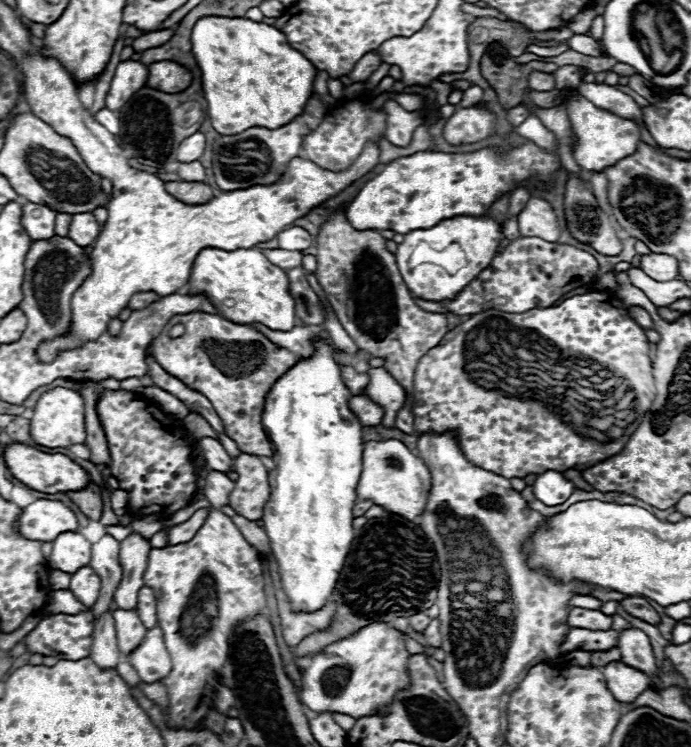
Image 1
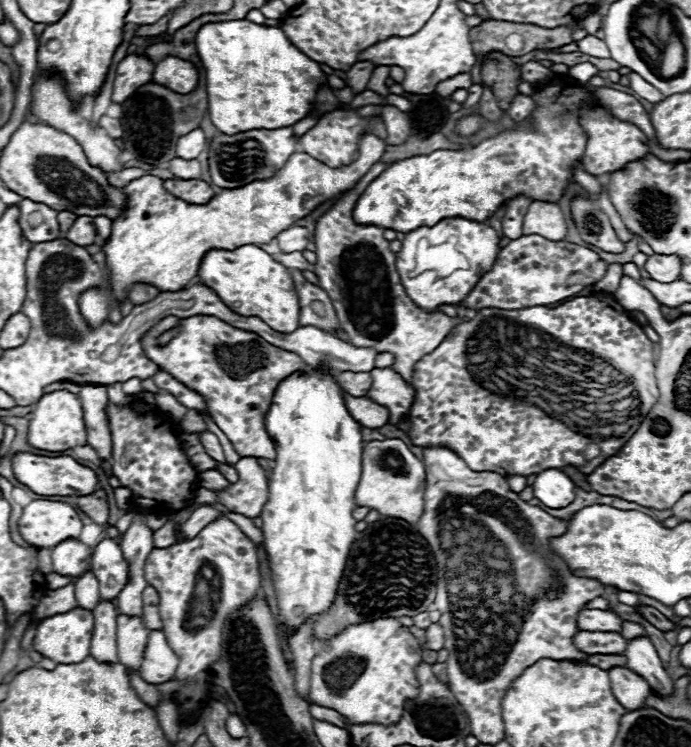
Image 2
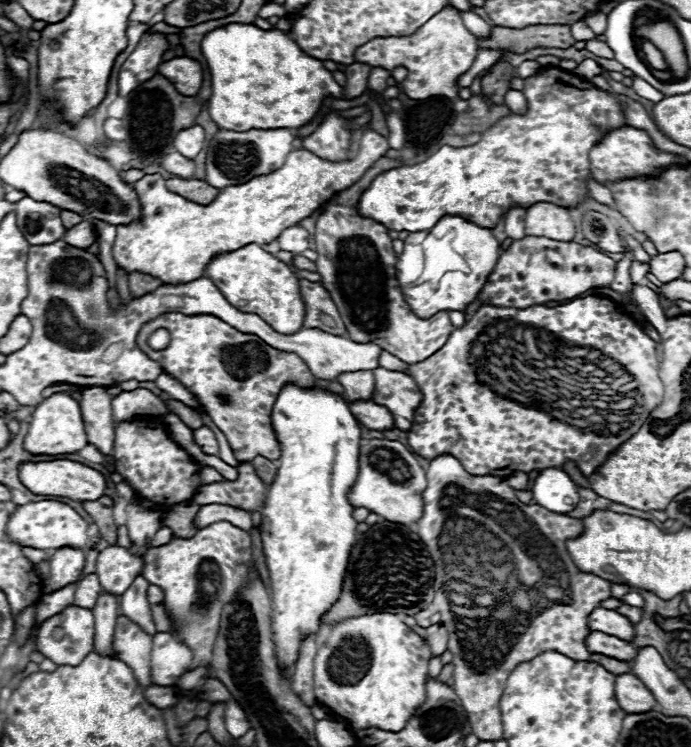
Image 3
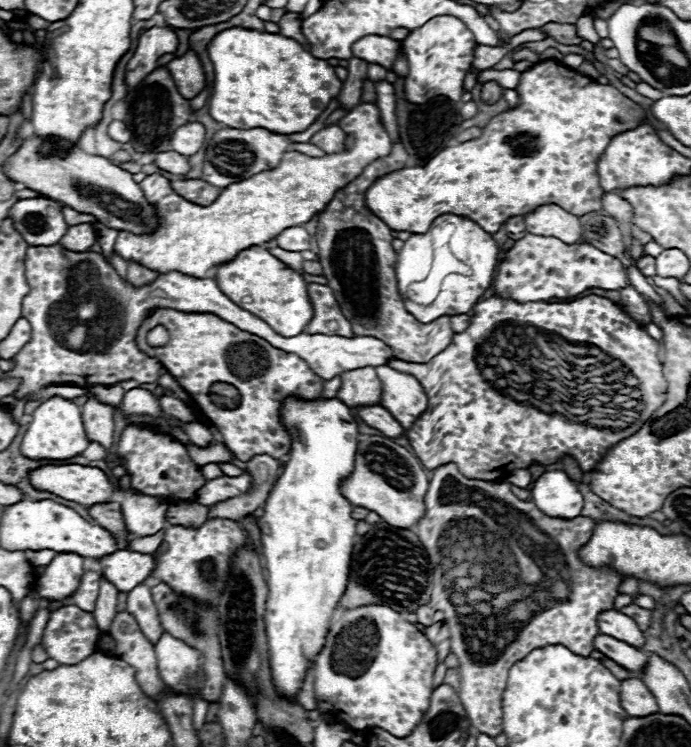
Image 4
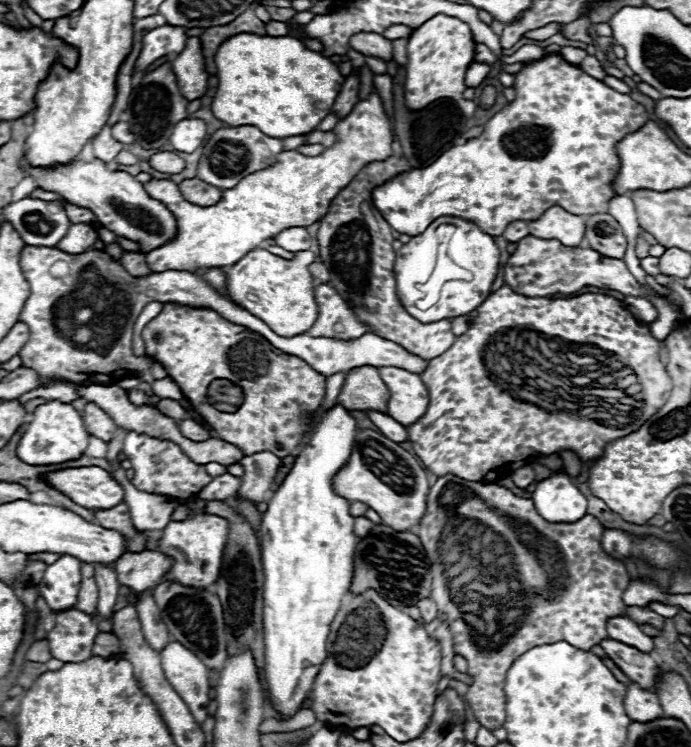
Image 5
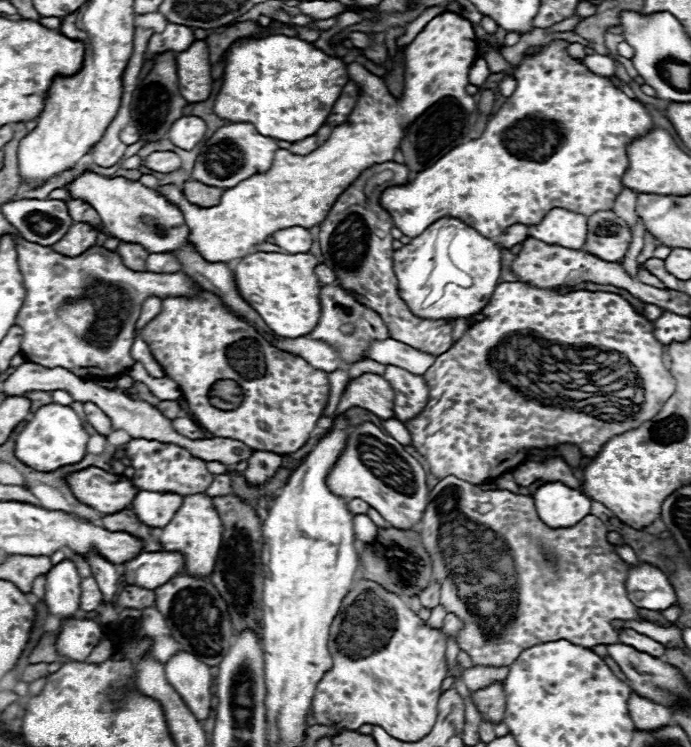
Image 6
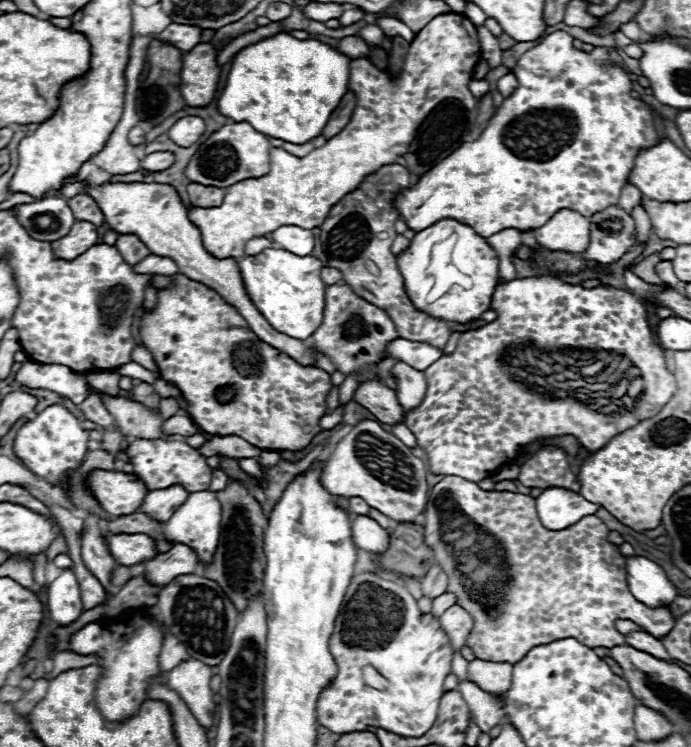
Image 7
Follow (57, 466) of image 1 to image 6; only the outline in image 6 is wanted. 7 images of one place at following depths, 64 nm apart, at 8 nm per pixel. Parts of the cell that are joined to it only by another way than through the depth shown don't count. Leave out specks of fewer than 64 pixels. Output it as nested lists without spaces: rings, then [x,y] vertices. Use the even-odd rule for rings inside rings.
[[[96,466],[68,474],[66,484],[82,504],[102,514],[128,508],[134,500],[134,494],[138,492],[128,478],[110,474]]]

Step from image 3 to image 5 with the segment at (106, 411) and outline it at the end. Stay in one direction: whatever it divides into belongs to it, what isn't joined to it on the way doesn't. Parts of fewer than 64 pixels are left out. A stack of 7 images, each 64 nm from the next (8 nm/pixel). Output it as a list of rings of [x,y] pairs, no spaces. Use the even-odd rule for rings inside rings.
[[[88,402],[88,404],[86,404],[82,418],[84,418],[86,430],[88,430],[92,436],[96,436],[96,438],[100,438],[100,440],[104,440],[104,442],[110,442],[112,436],[114,436],[114,430],[118,428],[118,426],[114,424],[114,420],[112,420],[102,408],[98,408],[94,402]]]

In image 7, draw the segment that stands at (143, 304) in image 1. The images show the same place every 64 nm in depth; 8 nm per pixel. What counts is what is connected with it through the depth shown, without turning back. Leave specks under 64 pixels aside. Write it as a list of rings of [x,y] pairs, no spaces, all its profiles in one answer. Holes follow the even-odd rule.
[[[118,236],[116,248],[118,248],[118,252],[122,252],[122,258],[130,266],[138,264],[140,260],[144,260],[150,254],[150,250],[136,236]]]

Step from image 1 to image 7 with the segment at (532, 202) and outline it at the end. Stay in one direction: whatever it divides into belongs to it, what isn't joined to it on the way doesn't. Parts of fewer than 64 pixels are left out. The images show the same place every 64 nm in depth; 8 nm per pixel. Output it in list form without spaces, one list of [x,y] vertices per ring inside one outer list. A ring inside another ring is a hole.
[[[562,210],[532,232],[538,244],[550,250],[584,252],[590,242],[590,220],[574,210]]]

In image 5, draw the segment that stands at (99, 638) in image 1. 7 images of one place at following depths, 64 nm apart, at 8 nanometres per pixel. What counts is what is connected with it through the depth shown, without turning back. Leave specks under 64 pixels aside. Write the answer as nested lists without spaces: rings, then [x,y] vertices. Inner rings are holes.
[[[100,566],[96,568],[96,584],[98,584],[98,590],[100,590],[100,596],[98,596],[98,606],[96,606],[96,616],[100,620],[104,618],[110,618],[114,614],[114,604],[116,604],[116,598],[118,598],[118,580],[116,580],[116,574],[114,570],[110,570],[108,566]]]

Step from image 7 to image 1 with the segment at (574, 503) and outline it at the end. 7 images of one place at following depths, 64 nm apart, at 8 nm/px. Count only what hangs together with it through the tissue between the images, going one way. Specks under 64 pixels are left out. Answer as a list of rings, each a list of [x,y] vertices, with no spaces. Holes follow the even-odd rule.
[[[554,470],[540,474],[532,488],[534,488],[536,500],[544,502],[546,506],[562,504],[574,492],[574,484],[570,480],[566,480],[560,472],[554,472]]]

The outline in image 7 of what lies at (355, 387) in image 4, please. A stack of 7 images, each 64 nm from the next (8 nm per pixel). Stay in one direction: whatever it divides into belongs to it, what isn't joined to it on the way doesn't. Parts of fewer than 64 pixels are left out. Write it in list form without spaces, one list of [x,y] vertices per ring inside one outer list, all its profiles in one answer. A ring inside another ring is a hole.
[[[382,380],[360,382],[352,394],[352,400],[370,410],[382,424],[404,422],[404,412],[398,404],[396,392],[388,388]],[[338,406],[332,414],[326,414],[322,420],[320,420],[320,428],[322,430],[332,430],[334,426],[338,426],[342,422],[342,414],[344,414],[344,406]]]

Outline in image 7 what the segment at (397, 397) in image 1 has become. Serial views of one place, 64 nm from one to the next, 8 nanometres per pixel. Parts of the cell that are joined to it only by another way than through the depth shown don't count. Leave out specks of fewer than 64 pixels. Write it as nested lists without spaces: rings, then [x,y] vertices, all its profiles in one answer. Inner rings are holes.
[[[402,362],[394,364],[394,368],[390,372],[394,374],[396,396],[398,396],[398,404],[402,404],[402,410],[410,412],[410,410],[418,408],[418,404],[422,404],[422,400],[426,396],[424,372],[418,372]]]

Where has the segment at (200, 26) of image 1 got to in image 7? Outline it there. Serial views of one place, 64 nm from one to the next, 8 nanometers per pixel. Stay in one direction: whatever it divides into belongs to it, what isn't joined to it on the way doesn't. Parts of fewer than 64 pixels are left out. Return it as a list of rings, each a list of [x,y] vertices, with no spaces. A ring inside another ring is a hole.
[[[286,32],[276,34],[272,38],[242,48],[234,56],[226,78],[226,86],[218,98],[218,112],[226,118],[232,118],[234,122],[248,122],[254,130],[258,130],[264,136],[280,138],[290,144],[304,144],[324,130],[330,114],[346,94],[350,74],[348,66],[350,58],[326,46],[324,42],[312,38],[298,40]]]

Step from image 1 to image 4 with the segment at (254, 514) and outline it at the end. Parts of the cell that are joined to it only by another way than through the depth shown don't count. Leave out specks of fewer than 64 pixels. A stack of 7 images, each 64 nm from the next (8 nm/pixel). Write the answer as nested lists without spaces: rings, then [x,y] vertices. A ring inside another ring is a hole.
[[[248,472],[236,476],[236,478],[230,478],[230,476],[220,476],[216,480],[210,480],[206,482],[194,496],[194,500],[202,506],[212,506],[212,504],[218,504],[222,500],[230,500],[234,496],[240,496],[244,494],[246,490],[250,490],[254,484],[252,484],[252,476]]]

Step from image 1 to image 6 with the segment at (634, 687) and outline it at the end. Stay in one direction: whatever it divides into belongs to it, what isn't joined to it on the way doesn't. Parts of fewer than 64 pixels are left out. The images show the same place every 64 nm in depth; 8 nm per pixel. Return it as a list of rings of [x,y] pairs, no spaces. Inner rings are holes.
[[[636,692],[630,694],[630,718],[640,730],[656,730],[664,724],[674,724],[674,718],[662,704],[654,704]]]

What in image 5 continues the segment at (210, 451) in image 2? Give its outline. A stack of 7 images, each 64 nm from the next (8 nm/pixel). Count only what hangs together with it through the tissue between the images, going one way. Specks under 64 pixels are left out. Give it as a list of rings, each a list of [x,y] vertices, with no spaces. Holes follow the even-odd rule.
[[[190,418],[188,420],[180,420],[178,428],[188,440],[194,440],[194,442],[202,442],[202,440],[210,438],[210,432],[202,424],[198,424],[196,420],[190,420]]]

